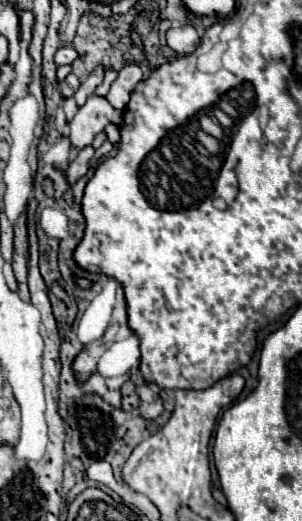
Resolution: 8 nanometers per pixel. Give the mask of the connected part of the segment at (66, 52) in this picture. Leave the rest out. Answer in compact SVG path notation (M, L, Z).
M71 45L61 47L61 49L55 53L55 63L57 63L57 65L69 65L69 63L73 63L75 59L77 59L77 51L75 51Z

